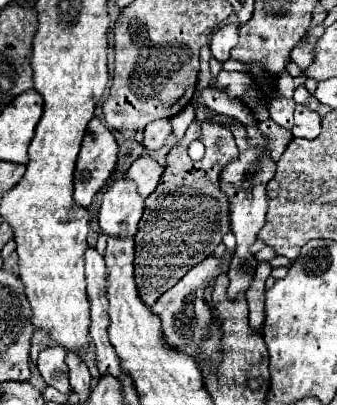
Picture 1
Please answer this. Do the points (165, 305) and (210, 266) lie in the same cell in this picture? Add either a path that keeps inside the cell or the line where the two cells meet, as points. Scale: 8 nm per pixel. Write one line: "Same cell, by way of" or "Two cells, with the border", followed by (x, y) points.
Same cell, by way of (167, 307), (177, 300)

